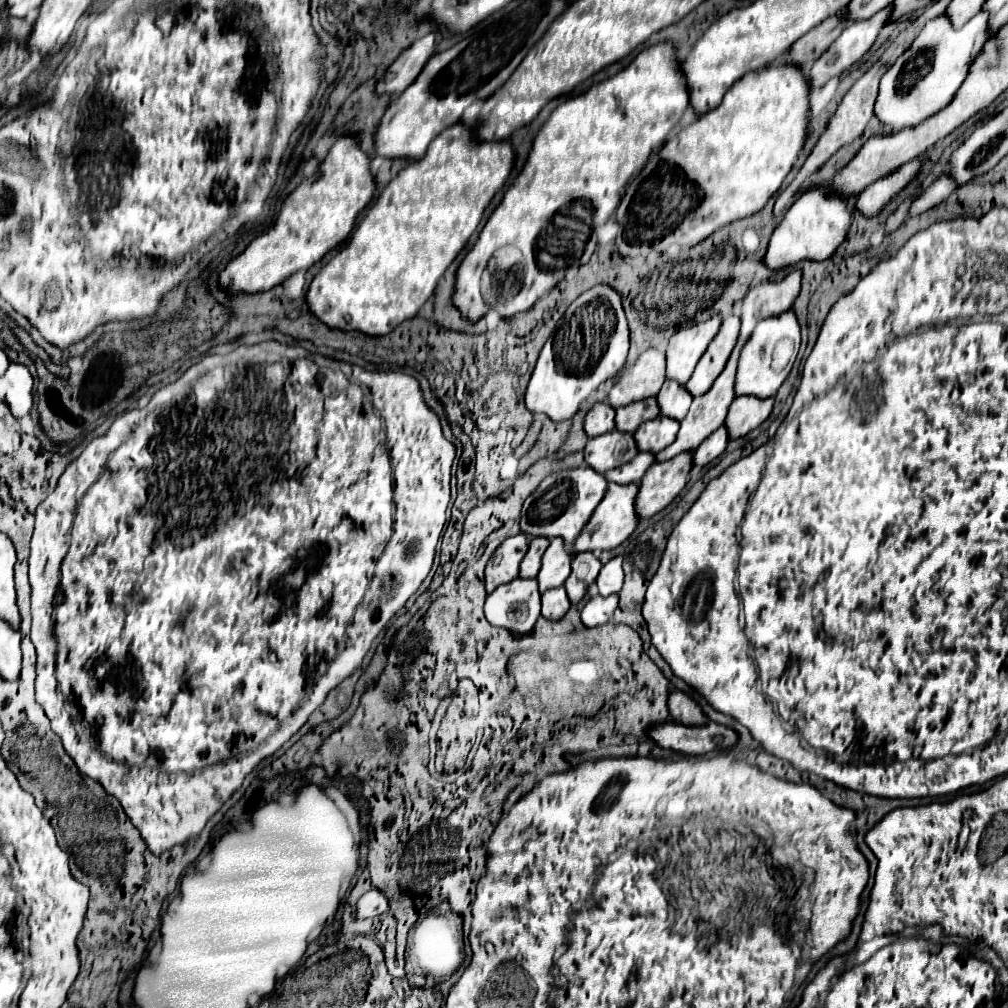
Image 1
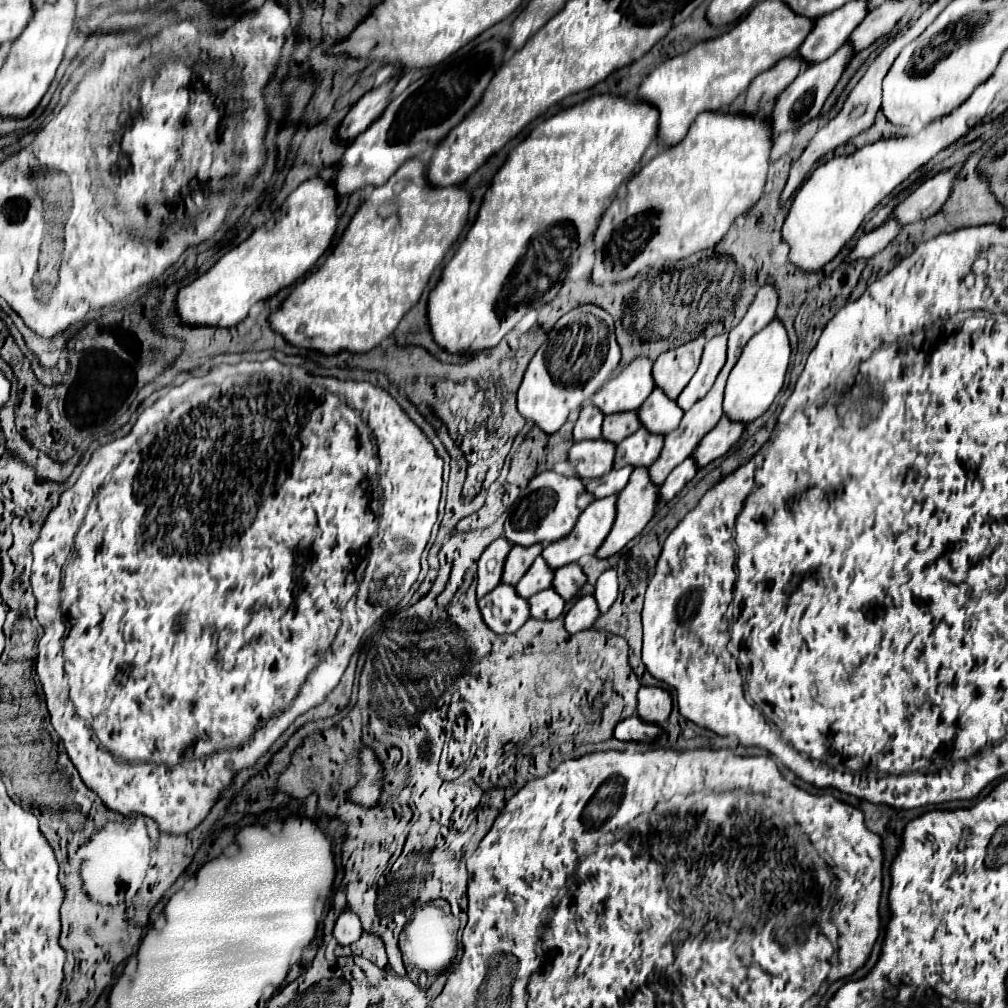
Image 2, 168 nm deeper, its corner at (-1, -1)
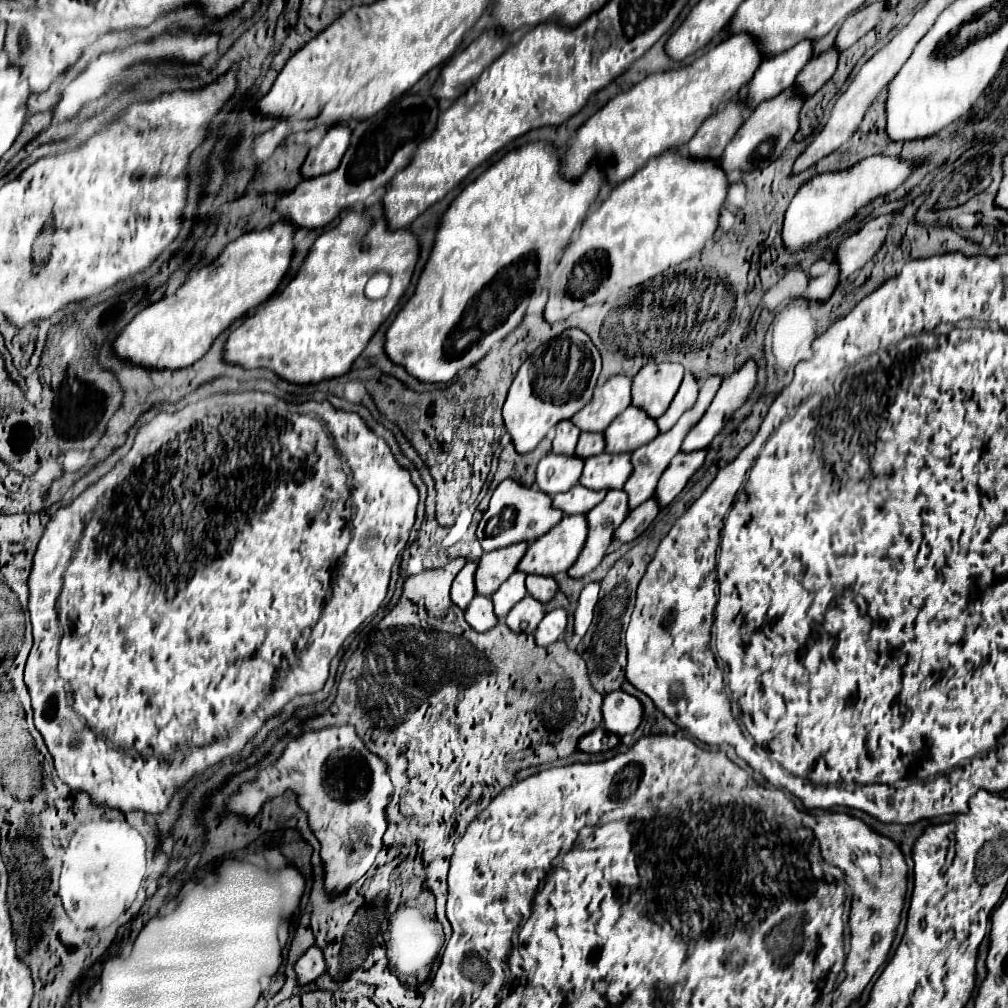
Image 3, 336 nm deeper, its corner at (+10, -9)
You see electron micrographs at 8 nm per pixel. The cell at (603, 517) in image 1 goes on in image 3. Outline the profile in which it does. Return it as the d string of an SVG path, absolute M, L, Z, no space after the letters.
M565 515L559 525L555 525L547 535L539 537L535 543L529 545L523 561L519 563L517 569L525 573L535 573L535 575L557 575L561 571L567 571L577 557L581 555L585 541L587 541L587 515Z

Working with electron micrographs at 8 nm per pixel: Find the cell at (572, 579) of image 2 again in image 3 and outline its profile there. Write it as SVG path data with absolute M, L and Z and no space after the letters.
M527 575L527 591L531 597L541 601L543 605L549 603L555 593L559 591L559 583L553 577L543 577L543 575Z

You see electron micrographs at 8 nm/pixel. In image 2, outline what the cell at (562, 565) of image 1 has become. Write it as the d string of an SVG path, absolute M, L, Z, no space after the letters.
M536 557L534 563L530 565L530 569L524 573L524 577L516 583L514 589L524 599L530 599L534 593L552 587L552 577L554 577L554 573L548 567L548 563L542 557Z

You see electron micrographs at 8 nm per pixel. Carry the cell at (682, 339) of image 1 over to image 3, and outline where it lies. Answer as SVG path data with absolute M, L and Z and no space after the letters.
M647 363L633 379L633 405L661 417L673 401L685 369L679 363Z

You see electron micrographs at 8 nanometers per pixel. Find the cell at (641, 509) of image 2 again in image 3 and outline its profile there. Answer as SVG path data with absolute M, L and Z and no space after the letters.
M611 489L603 503L599 503L599 507L593 507L587 513L589 535L583 547L583 555L579 555L579 559L567 571L571 577L585 577L603 561L613 541L615 529L623 523L627 515L629 505L627 493L623 489Z

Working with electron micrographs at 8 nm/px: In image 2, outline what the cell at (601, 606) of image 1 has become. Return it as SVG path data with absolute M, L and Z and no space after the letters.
M584 595L584 597L578 597L574 601L574 605L570 607L570 611L566 613L564 617L564 629L574 635L574 633L580 633L584 629L590 629L592 623L598 619L598 605L594 601L592 595Z

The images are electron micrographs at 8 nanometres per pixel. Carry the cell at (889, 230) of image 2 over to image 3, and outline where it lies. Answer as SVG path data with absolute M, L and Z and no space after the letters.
M833 261L825 273L811 277L809 287L807 287L807 291L803 293L803 297L813 299L813 301L825 301L825 299L831 297L831 293L833 293L835 287L839 285L839 279L841 279L839 263Z

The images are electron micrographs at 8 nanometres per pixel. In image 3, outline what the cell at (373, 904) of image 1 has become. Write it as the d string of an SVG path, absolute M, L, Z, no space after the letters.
M313 945L307 949L307 953L297 961L295 965L295 971L299 975L299 981L301 985L309 983L309 981L315 981L323 971L327 969L325 965L325 957L323 957L323 949L319 945Z

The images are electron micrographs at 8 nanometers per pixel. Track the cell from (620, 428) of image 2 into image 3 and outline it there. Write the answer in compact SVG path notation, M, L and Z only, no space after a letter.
M581 433L575 455L583 455L587 459L587 457L601 455L601 453L605 453L605 435L603 433Z

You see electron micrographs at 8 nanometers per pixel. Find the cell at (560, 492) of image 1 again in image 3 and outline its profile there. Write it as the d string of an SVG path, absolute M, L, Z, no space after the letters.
M505 479L495 489L489 509L483 513L483 519L477 529L477 537L485 551L495 551L495 549L509 547L509 545L521 543L521 541L533 543L541 535L551 531L563 519L563 515L565 513L561 509L553 507L551 495L547 495L539 489L533 489L533 487L525 487L519 481Z

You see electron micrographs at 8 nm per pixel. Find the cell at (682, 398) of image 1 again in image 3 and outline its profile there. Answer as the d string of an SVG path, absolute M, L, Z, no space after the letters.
M631 405L627 411L623 411L623 415L619 415L619 419L613 419L611 427L607 427L607 453L635 451L657 435L657 421L649 417L641 407Z

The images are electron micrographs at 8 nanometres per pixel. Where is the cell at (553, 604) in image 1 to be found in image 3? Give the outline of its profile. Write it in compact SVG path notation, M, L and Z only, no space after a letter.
M527 595L523 601L519 601L507 615L505 623L509 625L509 629L513 629L515 633L525 631L525 633L535 633L539 621L545 617L545 609L543 605L533 599L531 595Z

